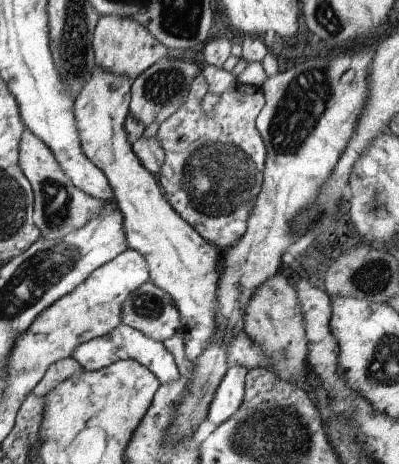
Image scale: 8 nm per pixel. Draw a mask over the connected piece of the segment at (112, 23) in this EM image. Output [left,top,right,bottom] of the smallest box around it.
[93,16,167,80]

